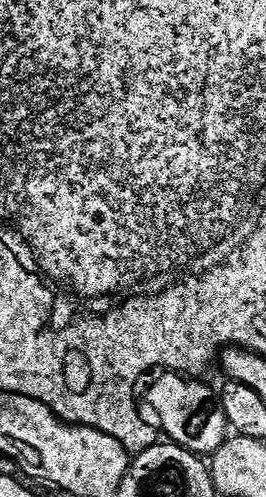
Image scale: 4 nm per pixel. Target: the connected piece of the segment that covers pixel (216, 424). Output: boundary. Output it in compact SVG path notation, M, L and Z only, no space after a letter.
M163 374L159 381L151 388L151 393L148 394L147 400L151 403L153 411L159 415L157 424L165 433L166 439L172 444L177 444L181 448L187 449L188 452L196 454L213 454L221 445L229 438L229 425L225 418L225 410L223 409L222 399L207 384L202 384L202 379L188 378L183 374Z

